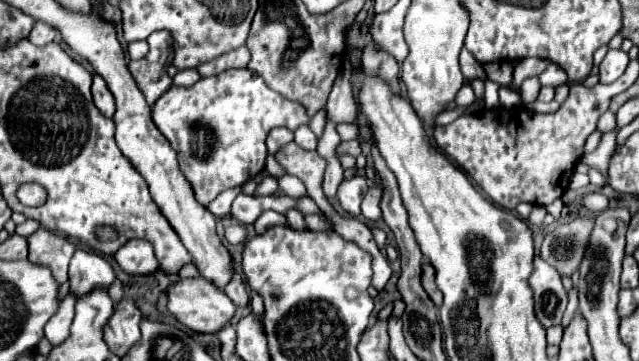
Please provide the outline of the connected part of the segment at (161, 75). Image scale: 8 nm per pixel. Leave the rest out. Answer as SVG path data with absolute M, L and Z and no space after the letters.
M165 30L153 32L149 38L149 54L141 60L131 60L129 70L137 80L137 86L151 106L169 86L171 78L167 76L167 66L171 64L171 36Z

